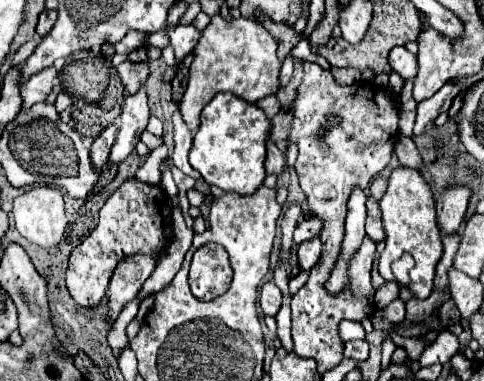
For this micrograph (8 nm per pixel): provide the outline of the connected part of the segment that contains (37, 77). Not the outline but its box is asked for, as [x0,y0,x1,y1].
[23,66,59,108]

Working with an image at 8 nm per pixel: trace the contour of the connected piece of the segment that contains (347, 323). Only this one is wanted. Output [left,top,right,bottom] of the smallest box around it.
[339,320,363,342]

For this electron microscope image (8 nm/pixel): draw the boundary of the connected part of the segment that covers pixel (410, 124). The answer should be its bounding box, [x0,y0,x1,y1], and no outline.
[398,111,415,136]

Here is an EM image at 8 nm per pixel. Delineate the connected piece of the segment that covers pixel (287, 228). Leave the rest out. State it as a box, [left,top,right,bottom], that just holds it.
[281,204,301,262]

